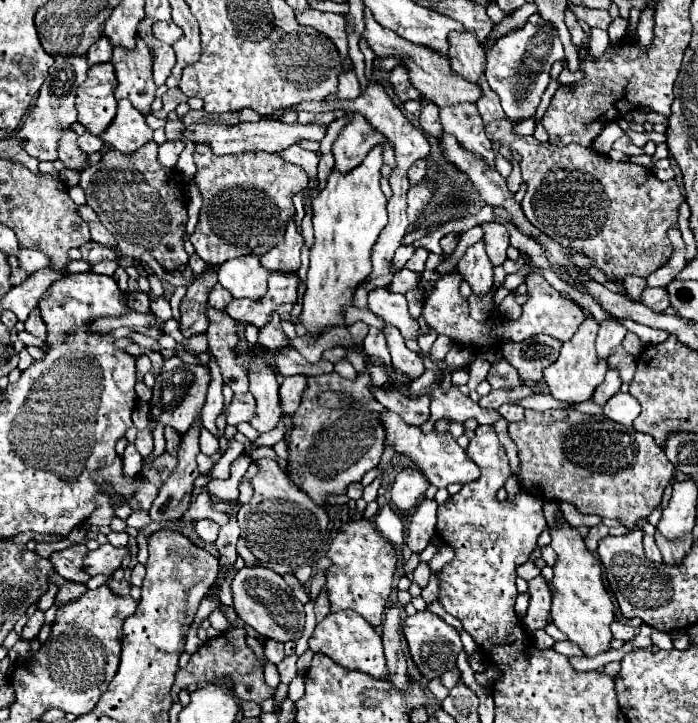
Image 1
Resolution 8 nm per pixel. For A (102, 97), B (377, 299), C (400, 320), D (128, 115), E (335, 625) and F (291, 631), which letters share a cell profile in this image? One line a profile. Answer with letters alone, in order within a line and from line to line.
A
B C
D
E
F

